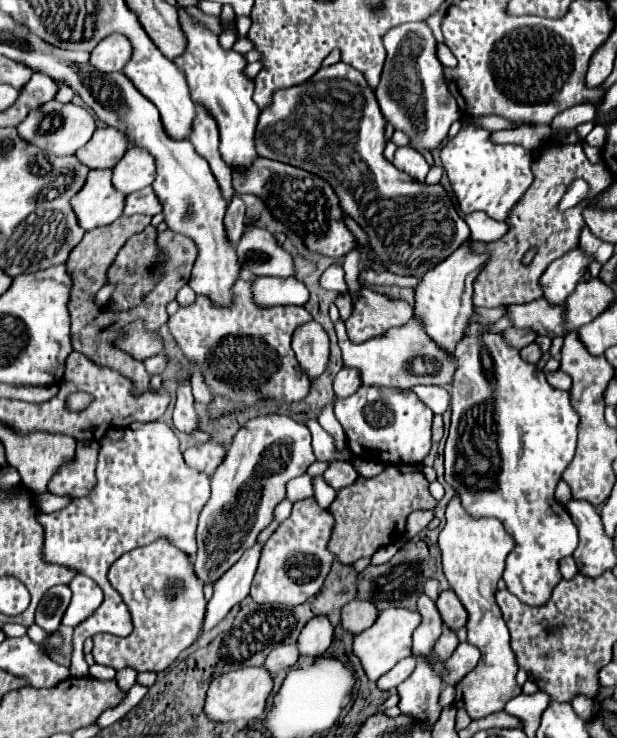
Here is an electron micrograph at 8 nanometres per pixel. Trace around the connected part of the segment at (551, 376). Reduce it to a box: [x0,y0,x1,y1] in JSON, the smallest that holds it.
[546,371,572,391]

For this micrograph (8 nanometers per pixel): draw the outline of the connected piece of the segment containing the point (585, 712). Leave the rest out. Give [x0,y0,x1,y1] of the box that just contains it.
[572,697,594,721]

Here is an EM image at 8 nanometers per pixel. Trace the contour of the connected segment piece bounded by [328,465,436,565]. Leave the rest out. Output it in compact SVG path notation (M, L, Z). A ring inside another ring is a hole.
M390 465L376 477L358 477L354 485L338 491L338 497L330 505L330 513L336 519L332 541L328 549L336 555L336 559L344 565L352 565L362 557L372 557L376 549L396 543L404 537L406 519L412 511L418 509L434 509L436 499L428 491L428 481L420 471L402 473L398 467Z

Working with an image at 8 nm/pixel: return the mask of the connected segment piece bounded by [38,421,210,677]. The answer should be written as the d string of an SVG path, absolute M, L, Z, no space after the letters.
M136 421L124 429L122 439L118 441L102 437L96 477L96 489L88 497L72 499L56 513L38 515L38 523L44 529L44 561L50 565L64 565L66 569L90 577L104 591L104 601L96 613L74 629L72 677L88 675L88 665L82 653L82 643L88 637L96 633L128 637L132 633L130 611L120 593L112 589L106 579L110 565L124 553L158 539L168 539L192 559L196 555L198 515L210 497L210 477L184 463L176 433L162 421Z

